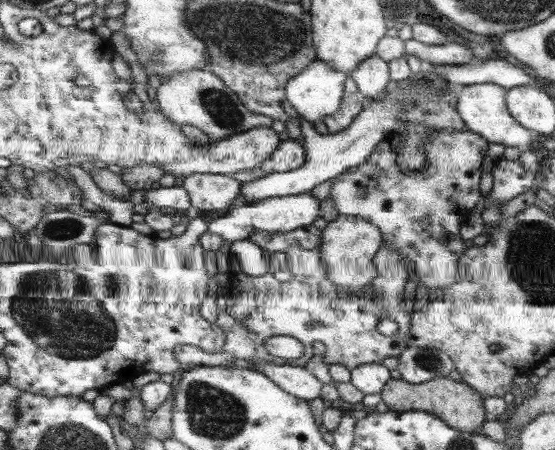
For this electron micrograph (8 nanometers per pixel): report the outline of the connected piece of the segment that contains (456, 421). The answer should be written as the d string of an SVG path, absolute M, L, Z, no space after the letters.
M450 377L434 378L423 384L410 383L403 378L391 379L383 389L382 400L391 411L427 411L460 431L478 432L490 418L483 395L465 381L457 382Z

